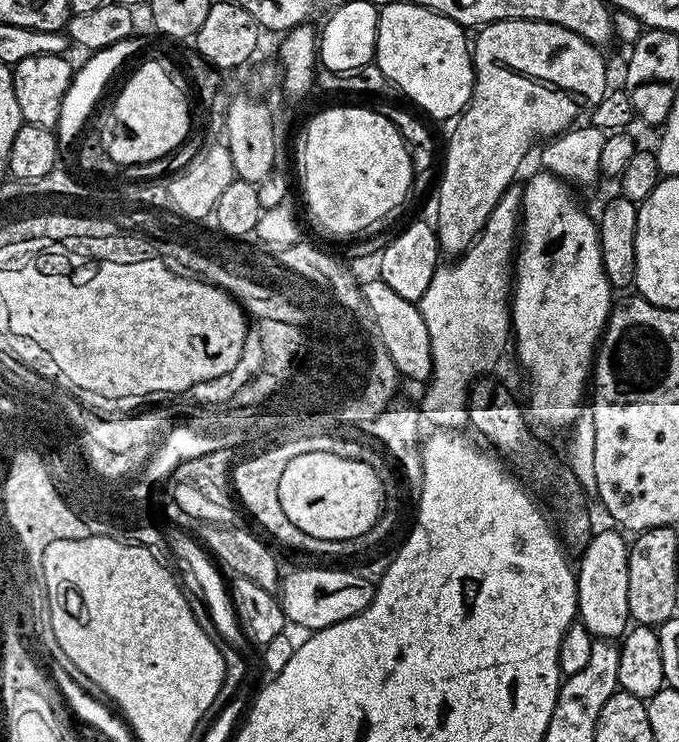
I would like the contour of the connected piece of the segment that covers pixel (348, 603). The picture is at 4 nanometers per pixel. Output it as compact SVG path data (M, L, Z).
M300 568L297 572L292 572L283 577L282 580L282 603L284 615L289 621L292 620L300 628L307 630L319 630L329 628L338 622L342 622L351 616L357 616L362 610L368 608L368 603L372 601L374 585L364 578L360 578L356 570L347 572L344 568Z

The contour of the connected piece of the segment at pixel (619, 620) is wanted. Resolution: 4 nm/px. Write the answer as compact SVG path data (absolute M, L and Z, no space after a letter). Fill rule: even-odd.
M597 531L584 551L579 553L576 568L576 611L579 623L590 630L592 637L616 642L628 631L632 620L628 573L630 544L623 531L612 531L616 532Z

